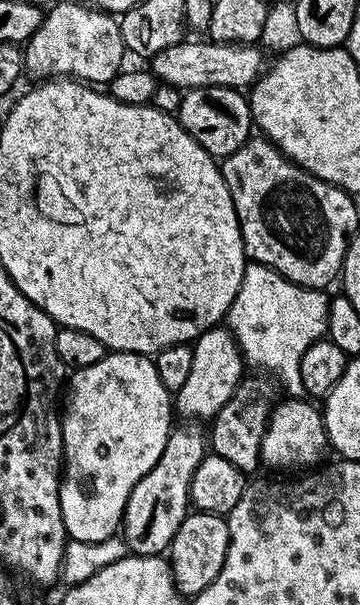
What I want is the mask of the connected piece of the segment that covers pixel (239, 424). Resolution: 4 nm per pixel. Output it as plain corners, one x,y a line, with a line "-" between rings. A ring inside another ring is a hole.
251,377
241,379
240,384
236,386
234,397
230,397
226,405
222,405
222,409
210,423
211,454
226,457
226,461
230,461
230,465
234,465
242,473
249,473
248,471
254,470
256,466
259,468
262,463
260,457
262,437
266,433
268,419
272,416
272,408
278,399
277,384
271,378
268,379
251,379

